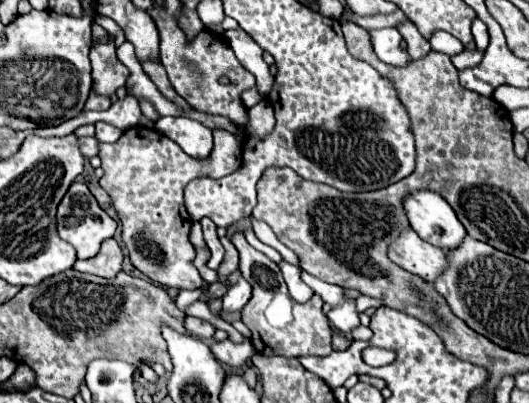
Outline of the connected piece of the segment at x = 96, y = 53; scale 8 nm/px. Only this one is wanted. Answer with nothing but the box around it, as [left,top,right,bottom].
[90,21,128,97]

